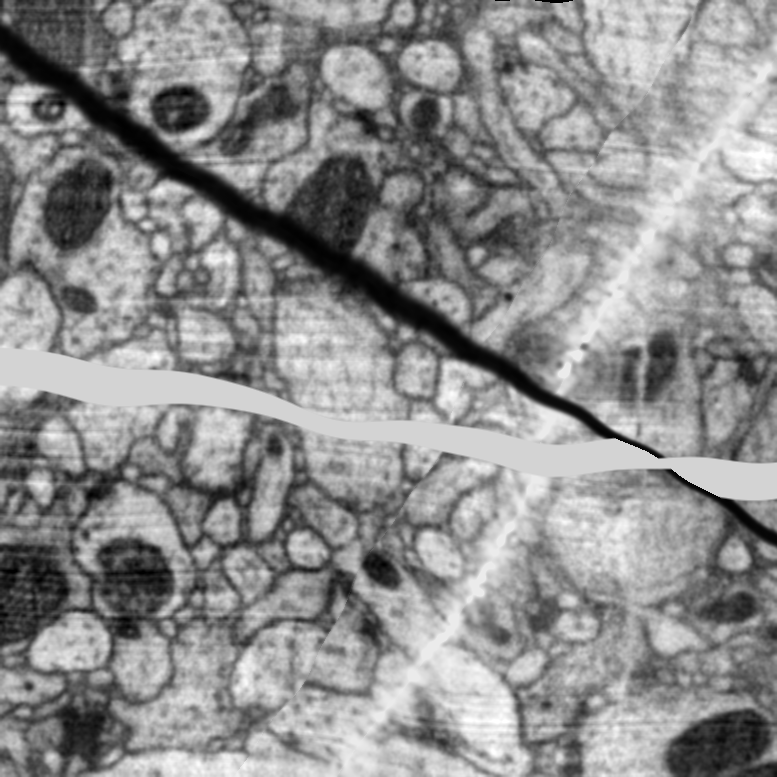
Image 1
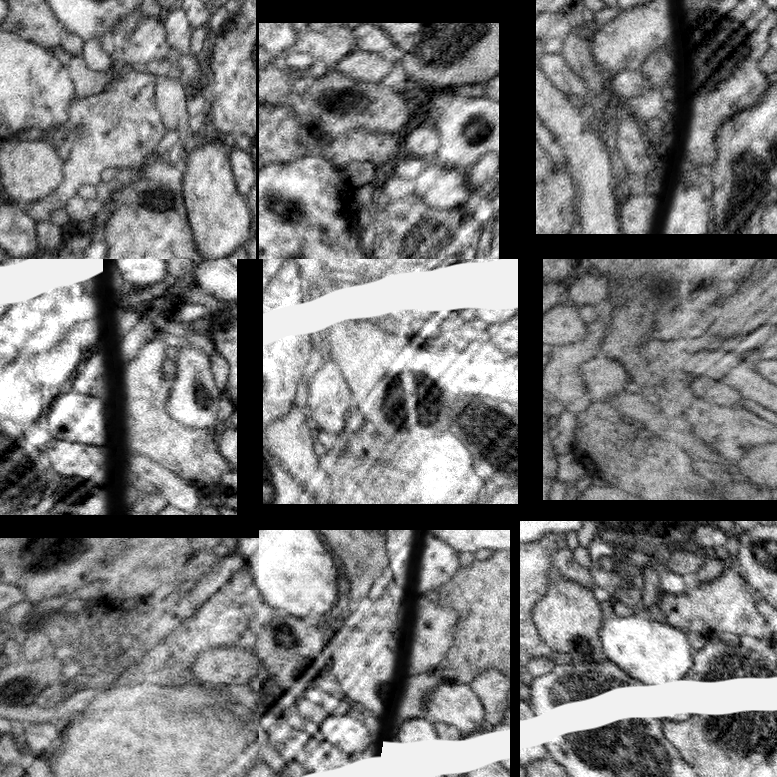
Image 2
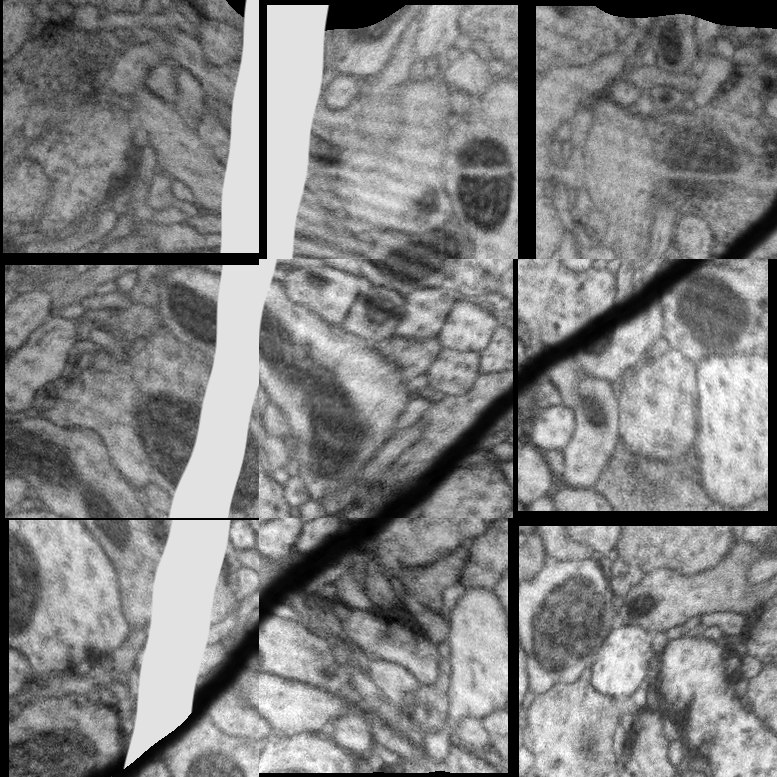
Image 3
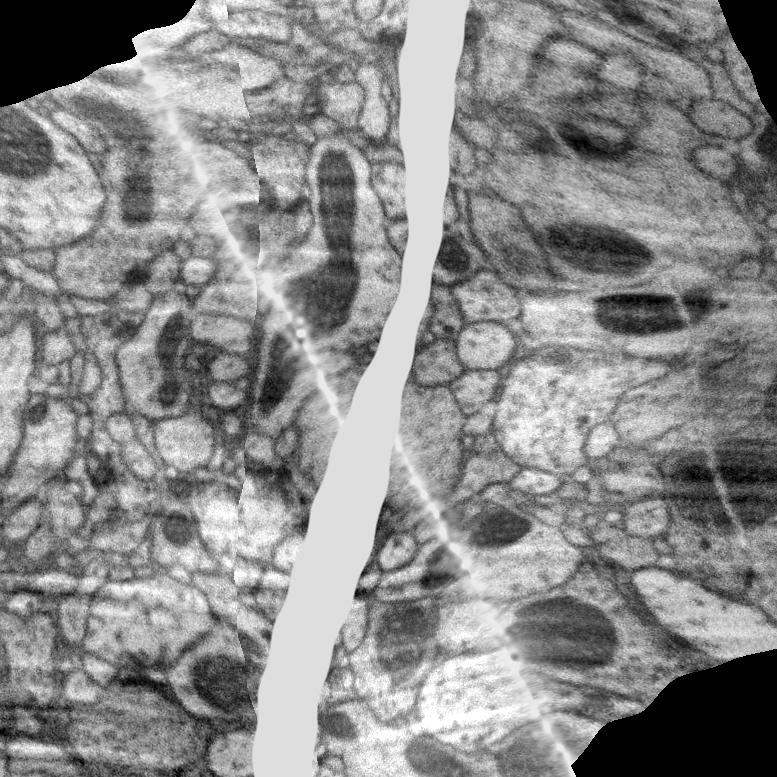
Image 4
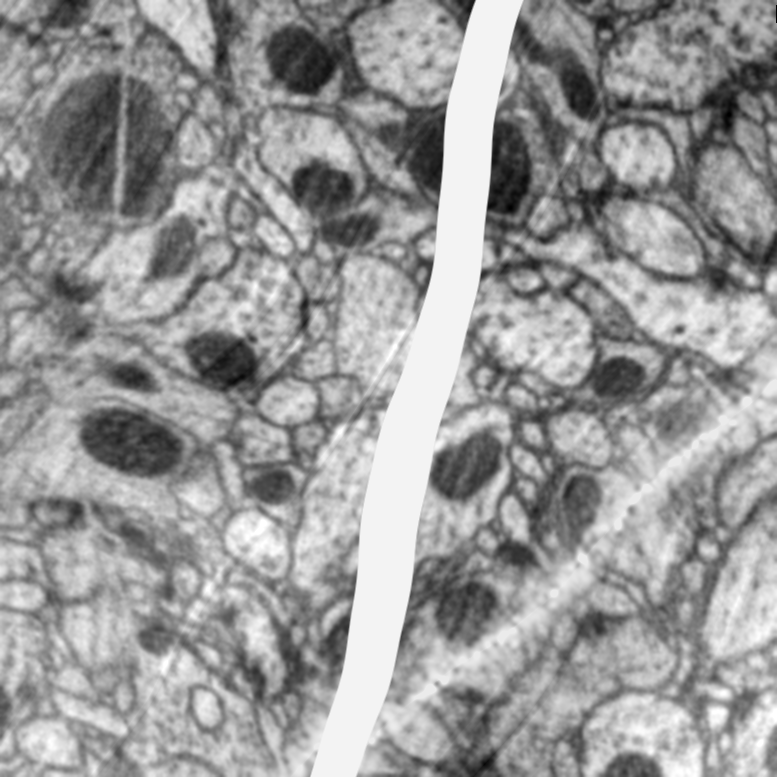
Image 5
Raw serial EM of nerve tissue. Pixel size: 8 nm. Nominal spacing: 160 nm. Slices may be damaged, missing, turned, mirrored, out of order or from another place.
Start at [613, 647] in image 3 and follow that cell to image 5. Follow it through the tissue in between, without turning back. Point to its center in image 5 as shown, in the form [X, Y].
[639, 154]

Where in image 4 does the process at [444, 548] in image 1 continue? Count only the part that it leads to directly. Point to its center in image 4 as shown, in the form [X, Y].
[532, 481]

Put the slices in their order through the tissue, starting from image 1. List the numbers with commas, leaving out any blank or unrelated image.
1, 2, 3, 4, 5

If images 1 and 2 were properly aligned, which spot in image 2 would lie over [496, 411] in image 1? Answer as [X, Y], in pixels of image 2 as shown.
[51, 375]

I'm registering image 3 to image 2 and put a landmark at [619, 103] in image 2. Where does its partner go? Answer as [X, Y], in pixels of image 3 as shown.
[128, 283]

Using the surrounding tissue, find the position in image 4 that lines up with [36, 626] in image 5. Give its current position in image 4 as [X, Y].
[623, 18]

